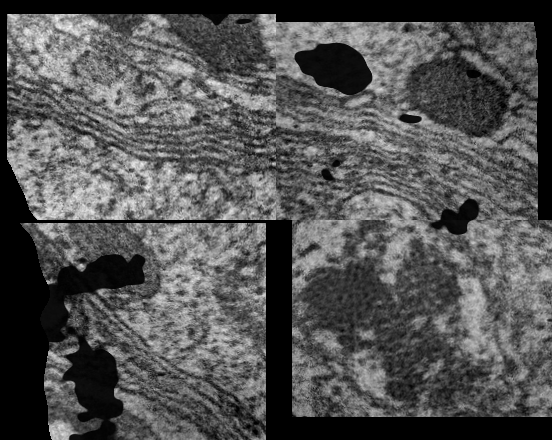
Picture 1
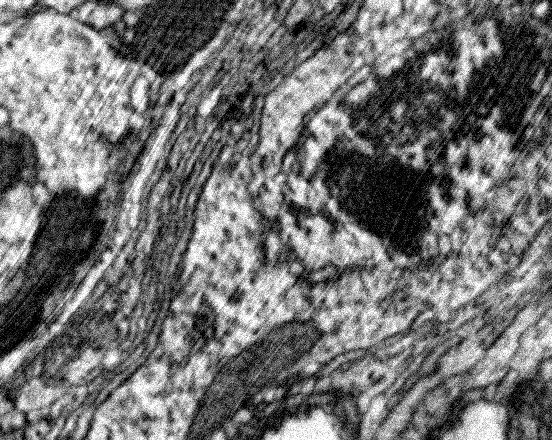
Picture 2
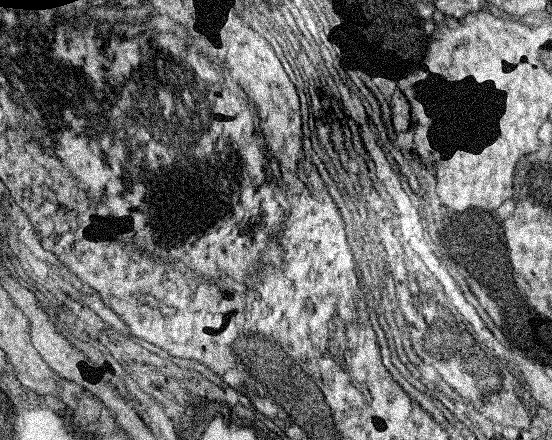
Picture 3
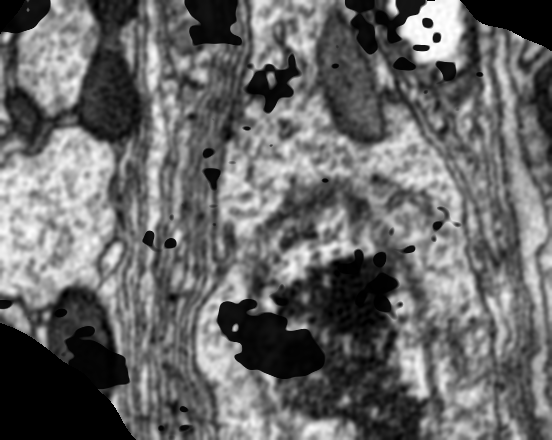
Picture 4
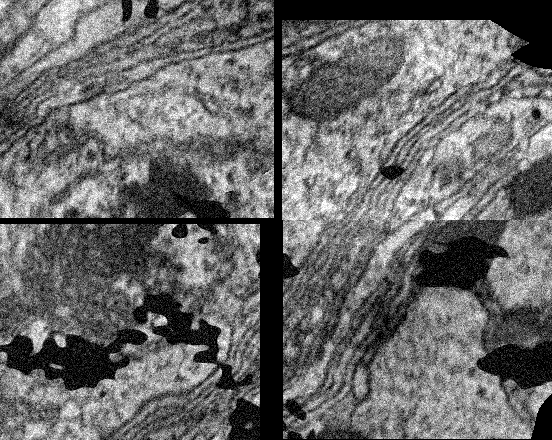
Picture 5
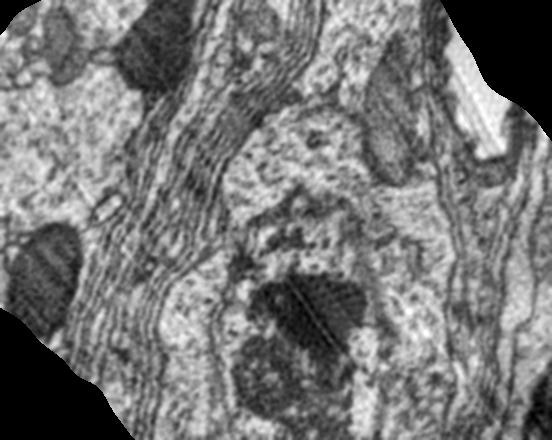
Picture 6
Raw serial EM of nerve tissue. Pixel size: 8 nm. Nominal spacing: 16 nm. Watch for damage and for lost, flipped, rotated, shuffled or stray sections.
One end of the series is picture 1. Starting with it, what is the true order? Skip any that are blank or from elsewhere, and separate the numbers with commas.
1, 5, 4, 6, 3, 2

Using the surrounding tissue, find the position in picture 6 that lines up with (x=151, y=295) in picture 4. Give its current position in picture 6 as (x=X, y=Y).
(x=132, y=252)

